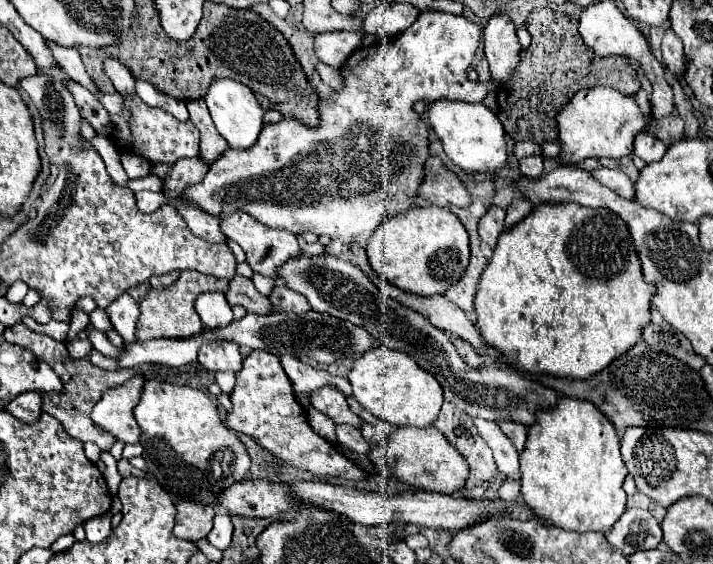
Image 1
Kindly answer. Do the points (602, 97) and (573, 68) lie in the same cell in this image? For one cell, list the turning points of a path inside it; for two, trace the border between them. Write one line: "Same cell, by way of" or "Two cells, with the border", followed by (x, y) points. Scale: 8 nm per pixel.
Two cells, with the border (559, 142), (556, 122), (557, 115), (574, 97), (574, 94), (577, 94), (580, 90), (605, 86), (619, 90), (620, 94), (634, 96)

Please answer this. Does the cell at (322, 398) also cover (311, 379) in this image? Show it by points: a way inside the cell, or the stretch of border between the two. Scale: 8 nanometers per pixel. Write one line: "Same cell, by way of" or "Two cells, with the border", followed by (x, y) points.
Two cells, with the border (311, 393), (322, 386), (330, 385), (336, 386), (347, 397)

